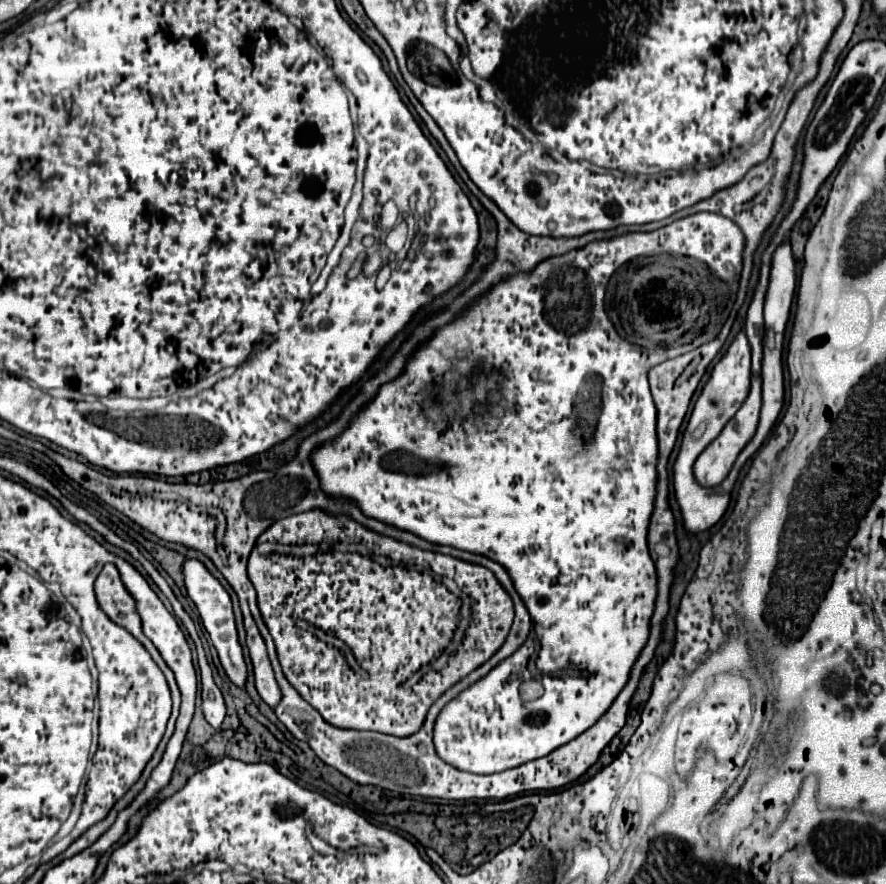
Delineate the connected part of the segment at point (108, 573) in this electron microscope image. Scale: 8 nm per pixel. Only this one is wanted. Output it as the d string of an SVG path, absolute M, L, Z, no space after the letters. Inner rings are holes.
M108 563L102 571L100 571L100 575L98 575L98 579L96 579L96 595L98 595L98 603L100 603L100 607L104 609L104 613L116 623L116 625L120 625L120 627L124 627L124 629L128 629L144 647L146 647L146 651L152 655L152 659L156 661L156 665L162 669L162 673L166 675L166 681L168 681L168 685L170 685L170 691L172 691L172 701L174 701L174 709L172 709L172 717L170 717L170 723L168 723L168 731L166 731L166 739L170 739L170 735L172 735L172 731L174 731L174 723L176 723L176 717L178 717L178 709L180 709L180 691L178 691L178 687L176 687L176 681L174 681L174 673L170 671L170 667L164 663L164 659L160 657L160 653L158 653L158 649L154 647L154 643L144 635L144 631L142 631L142 621L140 621L140 615L138 615L138 611L136 611L136 601L134 601L134 597L130 597L130 593L126 591L126 587L124 587L124 583L122 583L122 579L120 579L120 573L118 573L118 569L112 565L112 563Z

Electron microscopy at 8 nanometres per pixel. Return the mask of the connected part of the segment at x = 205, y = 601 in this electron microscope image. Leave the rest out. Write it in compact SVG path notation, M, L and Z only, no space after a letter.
M186 559L184 567L182 567L182 573L184 573L184 583L186 583L186 589L188 589L188 595L196 603L196 607L200 611L202 623L204 623L204 627L206 627L206 631L208 631L208 635L210 635L216 651L218 651L220 663L222 663L228 679L234 685L238 685L240 689L244 689L246 687L248 669L246 669L246 663L244 663L242 645L238 641L238 631L236 631L234 613L232 613L232 601L230 601L228 591L220 585L220 581L198 559Z

